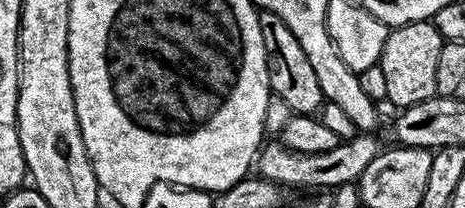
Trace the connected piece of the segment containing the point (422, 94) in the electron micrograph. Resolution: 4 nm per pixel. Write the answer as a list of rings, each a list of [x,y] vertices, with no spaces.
[[[429,20],[403,24],[390,29],[387,44],[383,44],[379,63],[383,68],[383,77],[387,83],[388,105],[404,108],[411,104],[419,104],[437,94],[435,67],[439,64],[439,52],[442,45],[441,34]]]

